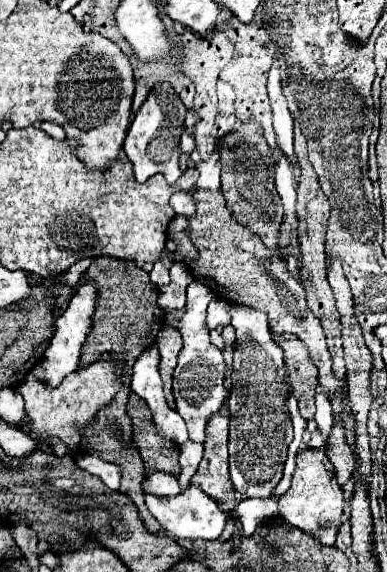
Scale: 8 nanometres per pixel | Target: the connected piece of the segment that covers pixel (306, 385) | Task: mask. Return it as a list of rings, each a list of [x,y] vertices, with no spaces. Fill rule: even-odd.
[[[293,334],[275,336],[277,346],[285,354],[285,366],[289,374],[291,394],[297,398],[299,406],[315,406],[317,394],[317,368],[313,366],[305,344]]]

